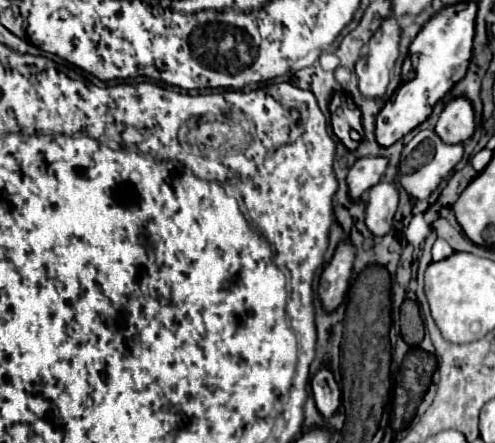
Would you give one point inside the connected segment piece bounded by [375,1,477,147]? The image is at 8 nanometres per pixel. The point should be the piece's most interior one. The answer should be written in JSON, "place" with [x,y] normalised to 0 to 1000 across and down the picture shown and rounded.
{"place":[889,122]}

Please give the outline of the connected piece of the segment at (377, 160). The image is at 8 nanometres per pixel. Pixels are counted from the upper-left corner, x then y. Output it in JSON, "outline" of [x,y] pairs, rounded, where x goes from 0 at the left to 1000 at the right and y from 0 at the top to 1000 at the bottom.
{"outline":[[[725,354],[701,395],[701,418],[709,449],[729,449],[766,404],[774,400],[782,377],[782,354]]]}

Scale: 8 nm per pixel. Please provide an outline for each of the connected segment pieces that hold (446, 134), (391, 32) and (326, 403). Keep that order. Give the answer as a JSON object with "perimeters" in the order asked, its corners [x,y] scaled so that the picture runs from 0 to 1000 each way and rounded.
{"perimeters":[[[[915,219],[887,260],[879,296],[899,323],[935,323],[956,305],[956,237],[943,219]]],[[[782,38],[745,93],[745,115],[717,147],[725,201],[737,219],[774,219],[786,187],[786,151],[806,124],[806,56],[798,38]]],[[[657,824],[648,828],[632,856],[628,856],[628,878],[632,878],[632,896],[636,896],[636,910],[640,910],[640,923],[648,928],[653,941],[669,941],[681,919],[685,919],[685,896],[689,896],[689,883],[685,883],[685,869],[669,842],[669,833]]]]}

